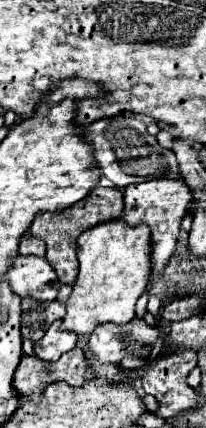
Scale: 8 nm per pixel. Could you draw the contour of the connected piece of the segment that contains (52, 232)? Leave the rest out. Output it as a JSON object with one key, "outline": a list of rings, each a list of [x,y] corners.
{"outline":[[[96,186],[84,200],[76,202],[74,206],[62,210],[62,212],[40,212],[36,214],[32,226],[30,226],[30,232],[38,238],[42,238],[48,246],[48,252],[46,252],[46,260],[52,264],[52,268],[56,270],[58,274],[58,280],[62,284],[72,284],[78,276],[78,258],[76,258],[76,238],[100,224],[100,222],[106,222],[106,220],[114,220],[114,218],[120,218],[122,216],[122,210],[124,210],[124,192],[118,190],[118,188],[102,188],[102,186]]]}

